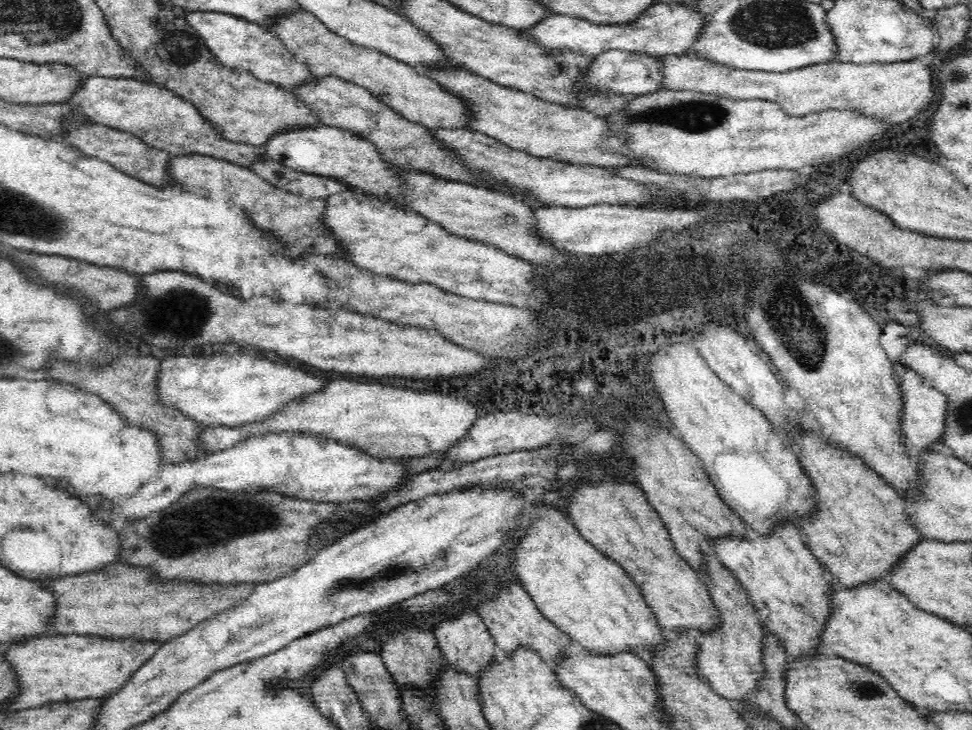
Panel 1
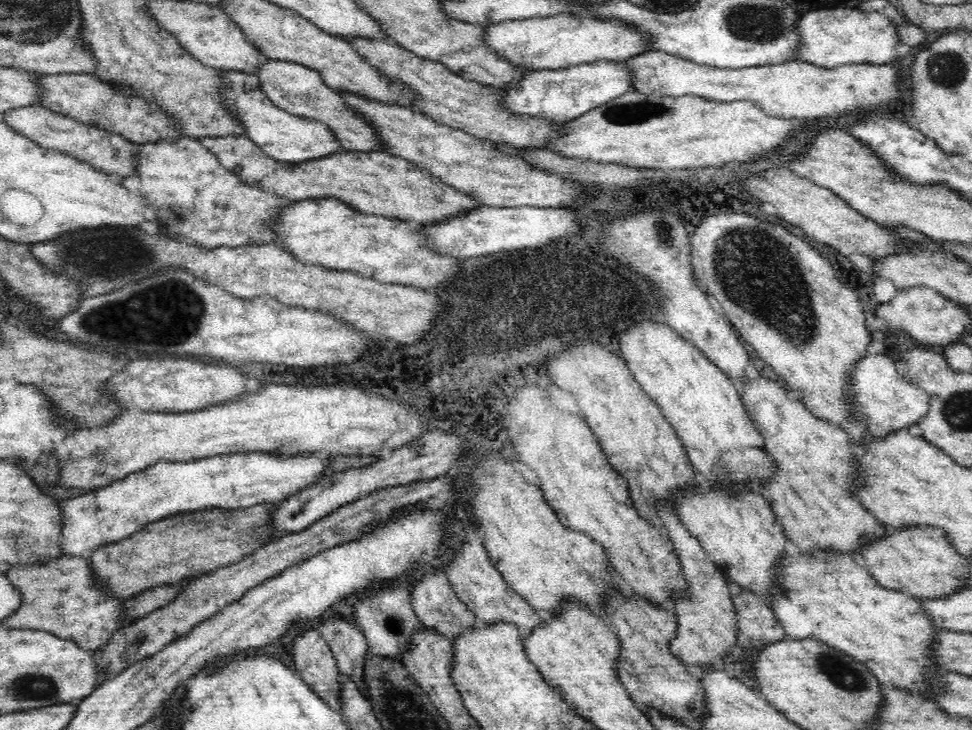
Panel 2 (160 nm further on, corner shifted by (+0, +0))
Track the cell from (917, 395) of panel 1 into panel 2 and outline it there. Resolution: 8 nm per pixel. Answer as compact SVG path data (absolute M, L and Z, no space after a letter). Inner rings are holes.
M869 351L857 360L855 366L847 371L847 405L851 416L865 424L866 433L870 437L884 437L891 431L908 429L917 421L926 417L929 397L915 384L911 384L898 374L894 360L885 353L871 354Z

